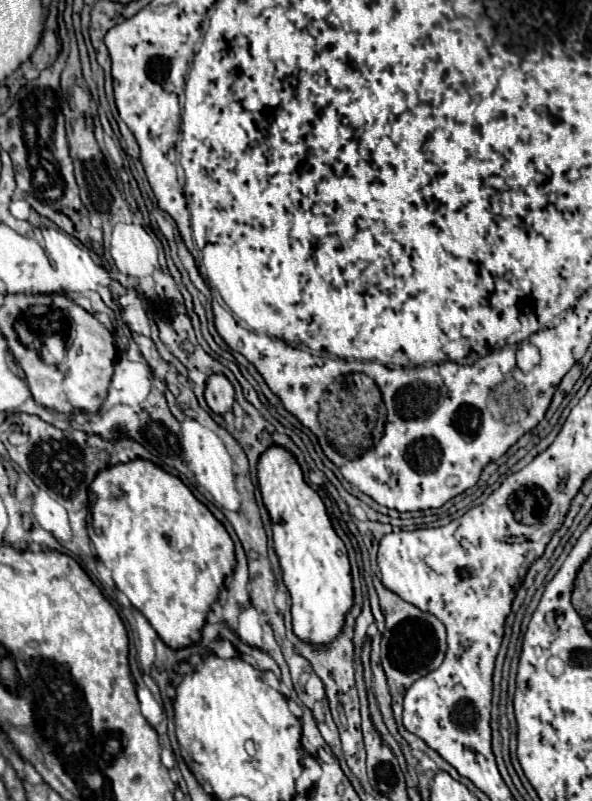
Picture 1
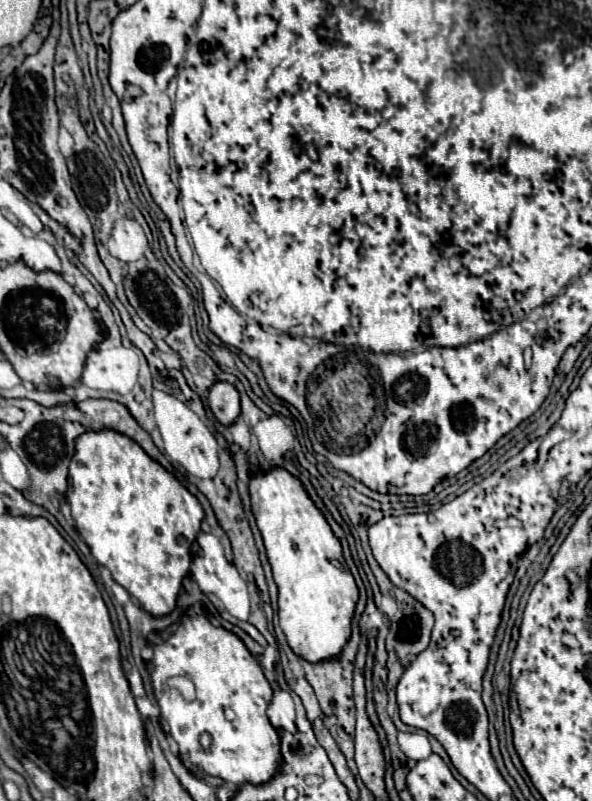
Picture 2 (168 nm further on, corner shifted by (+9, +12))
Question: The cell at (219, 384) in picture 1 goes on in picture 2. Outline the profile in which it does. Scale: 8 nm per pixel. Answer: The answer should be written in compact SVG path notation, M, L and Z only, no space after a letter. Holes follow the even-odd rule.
M217 382L211 390L209 390L209 408L215 414L215 418L223 424L223 426L231 426L239 414L241 414L241 404L239 404L239 392L235 390L235 386L227 384L227 382Z

